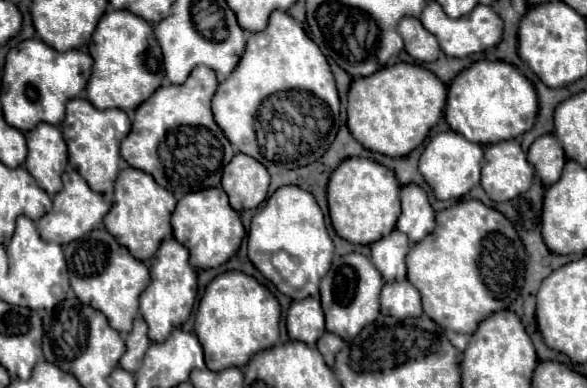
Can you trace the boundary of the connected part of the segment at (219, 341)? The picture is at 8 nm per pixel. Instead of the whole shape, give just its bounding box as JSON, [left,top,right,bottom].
[195,270,281,372]

